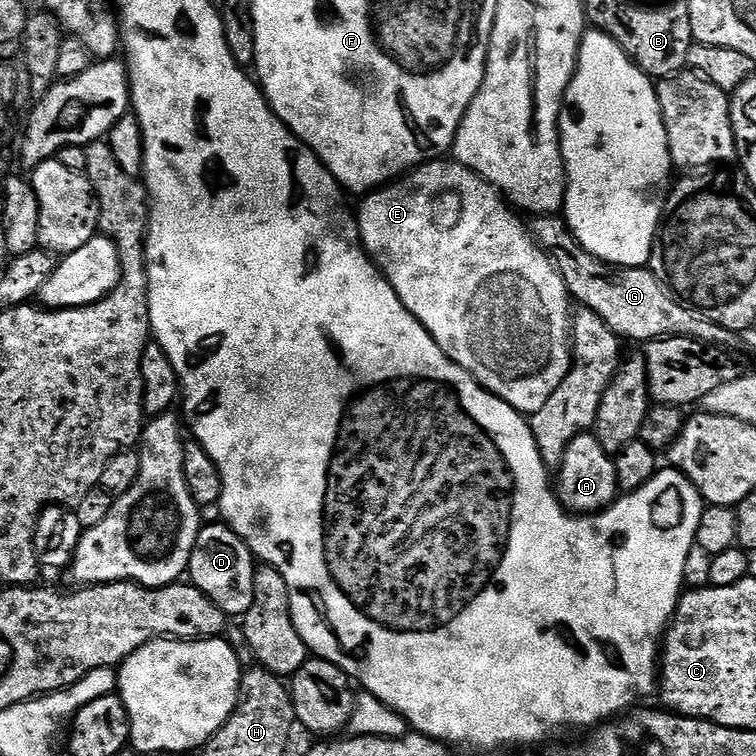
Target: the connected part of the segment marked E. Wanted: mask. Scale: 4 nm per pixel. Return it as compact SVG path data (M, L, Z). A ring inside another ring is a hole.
M441 158L419 165L411 174L367 193L361 200L364 201L360 204L360 212L358 208L360 241L363 242L371 260L390 282L390 286L394 286L406 310L410 310L410 314L414 314L414 318L422 322L422 326L434 338L434 342L438 342L441 350L454 363L462 366L462 370L469 372L487 392L493 392L495 396L502 398L521 414L531 414L542 410L550 394L558 390L558 386L566 378L566 374L572 369L574 363L572 359L574 304L569 297L566 282L557 270L552 257L537 244L526 224L515 216L517 213L510 207L507 199L477 172L471 172L466 166L457 164L455 159Z

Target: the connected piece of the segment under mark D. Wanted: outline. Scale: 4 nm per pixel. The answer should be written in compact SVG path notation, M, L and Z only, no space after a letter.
M204 524L198 534L198 542L194 546L194 554L188 563L187 579L214 606L218 606L229 618L243 618L254 602L254 574L258 561L252 551L234 534L234 530L227 524Z

